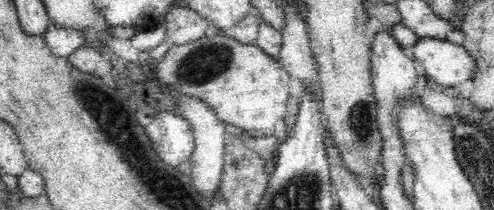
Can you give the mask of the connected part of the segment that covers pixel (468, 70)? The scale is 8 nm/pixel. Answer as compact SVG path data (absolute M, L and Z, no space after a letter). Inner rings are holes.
M436 37L420 39L414 46L412 56L433 82L446 88L458 87L476 76L478 61L463 45Z

